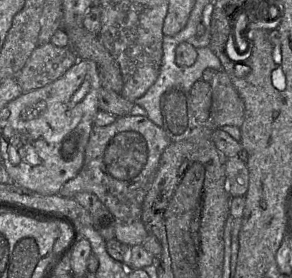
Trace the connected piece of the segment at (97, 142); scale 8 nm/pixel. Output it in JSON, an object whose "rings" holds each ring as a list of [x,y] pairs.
{"rings":[[[126,115],[117,117],[107,126],[94,125],[81,170],[62,186],[59,194],[66,198],[73,198],[79,192],[96,195],[114,217],[115,239],[130,247],[143,245],[149,235],[142,221],[143,201],[154,180],[161,156],[171,142],[164,129],[154,124],[148,116]]]}

